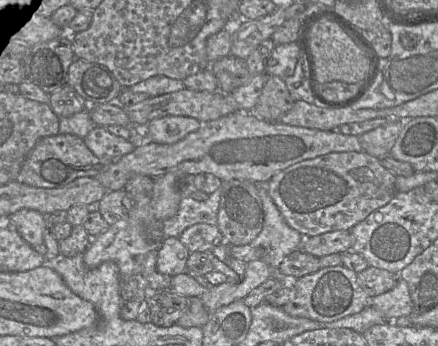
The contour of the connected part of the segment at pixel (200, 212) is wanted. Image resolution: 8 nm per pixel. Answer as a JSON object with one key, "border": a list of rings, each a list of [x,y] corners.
{"border":[[[221,186],[204,201],[182,197],[176,215],[162,223],[163,237],[179,238],[185,229],[198,223],[216,224],[222,192]]]}

